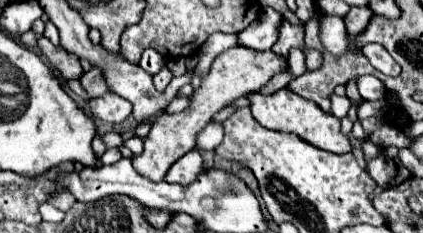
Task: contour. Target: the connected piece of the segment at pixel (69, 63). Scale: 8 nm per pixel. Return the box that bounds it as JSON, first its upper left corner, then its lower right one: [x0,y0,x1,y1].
[38,37,84,79]

